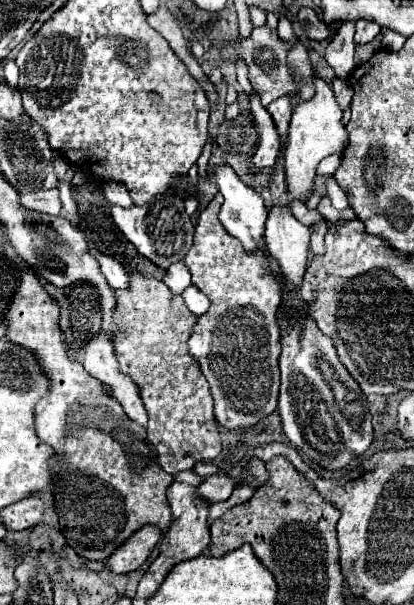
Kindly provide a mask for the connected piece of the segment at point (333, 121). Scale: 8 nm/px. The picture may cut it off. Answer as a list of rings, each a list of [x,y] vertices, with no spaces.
[[[314,80],[316,96],[308,102],[300,102],[294,106],[292,120],[290,120],[290,136],[288,136],[288,146],[286,146],[286,180],[288,180],[288,192],[294,196],[294,200],[306,202],[312,188],[314,188],[314,178],[316,178],[316,168],[322,158],[330,154],[338,154],[346,148],[348,142],[348,132],[342,124],[343,111],[330,86],[322,80]]]

